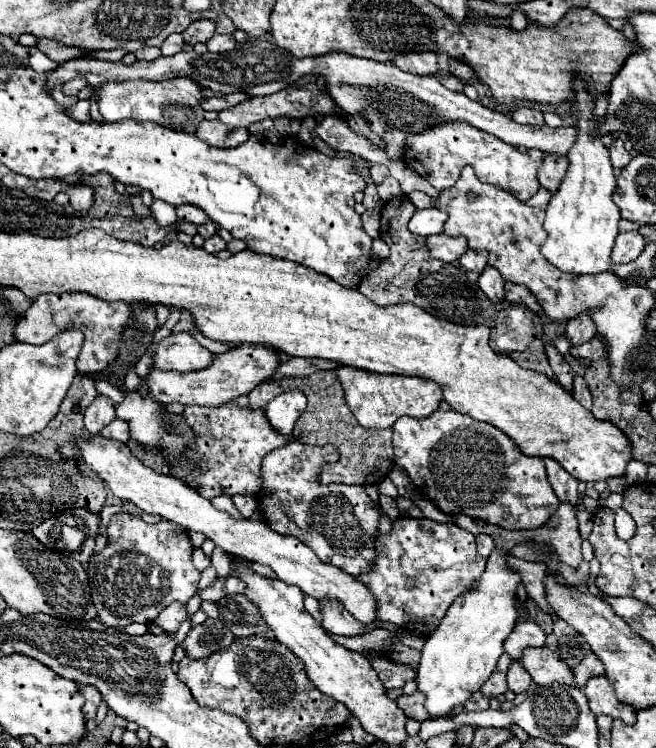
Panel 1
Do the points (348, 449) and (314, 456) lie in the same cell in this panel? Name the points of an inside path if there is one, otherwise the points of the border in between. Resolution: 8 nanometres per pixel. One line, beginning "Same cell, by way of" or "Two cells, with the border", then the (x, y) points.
Two cells, with the border (294, 438), (304, 443), (304, 445), (321, 447), (334, 445), (337, 448), (338, 461), (327, 463), (322, 468), (320, 480), (324, 483)

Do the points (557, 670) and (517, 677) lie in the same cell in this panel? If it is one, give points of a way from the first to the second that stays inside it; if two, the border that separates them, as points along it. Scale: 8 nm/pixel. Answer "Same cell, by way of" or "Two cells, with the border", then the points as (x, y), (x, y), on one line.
Two cells, with the border (517, 660), (525, 668), (525, 671), (527, 671), (527, 673), (529, 673), (529, 675), (532, 677), (532, 682)

